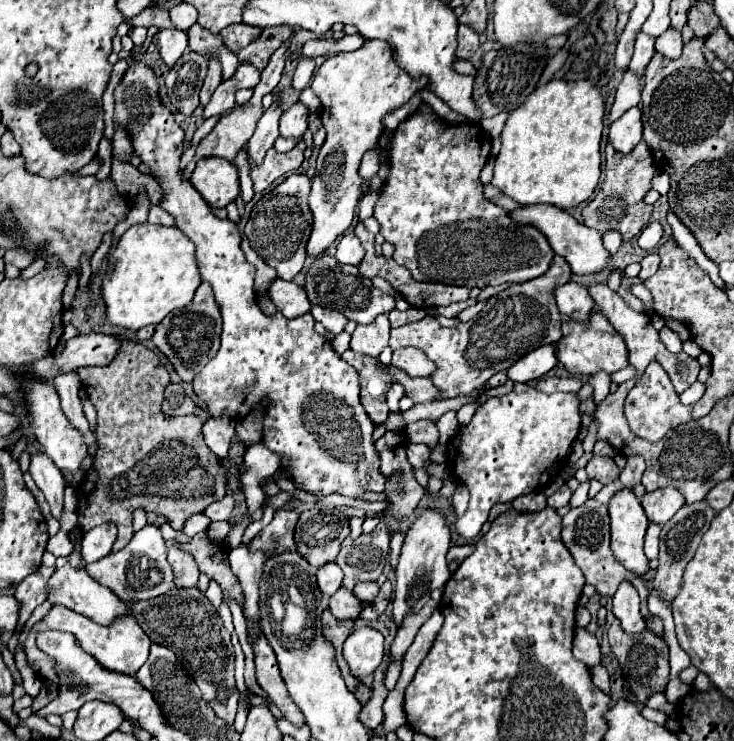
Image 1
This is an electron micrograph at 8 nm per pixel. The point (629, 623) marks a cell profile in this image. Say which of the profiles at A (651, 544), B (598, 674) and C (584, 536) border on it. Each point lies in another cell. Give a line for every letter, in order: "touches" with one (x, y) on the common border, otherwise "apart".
A: apart
B: apart
C: touches (637, 591)

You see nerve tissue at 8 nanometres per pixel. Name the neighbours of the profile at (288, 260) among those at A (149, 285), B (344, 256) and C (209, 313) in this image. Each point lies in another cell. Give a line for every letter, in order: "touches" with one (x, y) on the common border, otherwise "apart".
A: apart
B: apart
C: apart

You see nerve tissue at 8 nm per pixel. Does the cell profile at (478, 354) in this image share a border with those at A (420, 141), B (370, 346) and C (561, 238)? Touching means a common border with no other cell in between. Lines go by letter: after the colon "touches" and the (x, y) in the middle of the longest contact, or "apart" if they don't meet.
A: touches (535, 277)
B: touches (389, 336)
C: touches (565, 261)

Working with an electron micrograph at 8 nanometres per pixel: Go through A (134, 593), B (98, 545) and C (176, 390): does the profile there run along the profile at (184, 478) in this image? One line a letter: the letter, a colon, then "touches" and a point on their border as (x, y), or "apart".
A: touches (124, 545)
B: touches (106, 523)
C: touches (176, 415)

